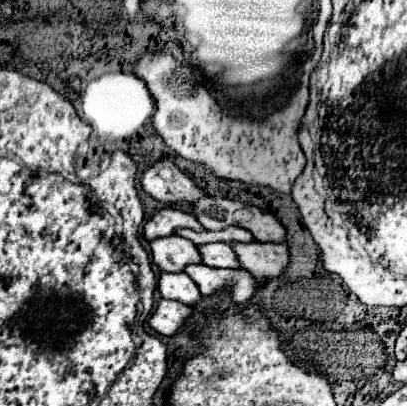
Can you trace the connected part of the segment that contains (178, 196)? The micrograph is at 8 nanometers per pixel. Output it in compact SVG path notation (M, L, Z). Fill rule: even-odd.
M163 159L147 167L141 175L141 187L145 193L155 197L157 201L171 203L193 203L201 199L205 193L193 183L189 175L179 171L173 161Z

